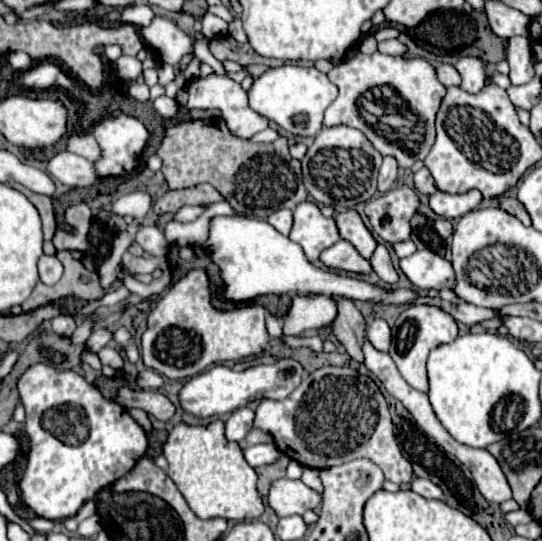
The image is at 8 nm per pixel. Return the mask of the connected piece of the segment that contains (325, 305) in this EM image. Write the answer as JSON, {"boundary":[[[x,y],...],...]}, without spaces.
{"boundary":[[[325,294],[293,296],[291,312],[293,312],[291,316],[285,316],[285,326],[283,326],[283,332],[287,336],[329,326],[337,318],[337,302],[335,298]]]}

